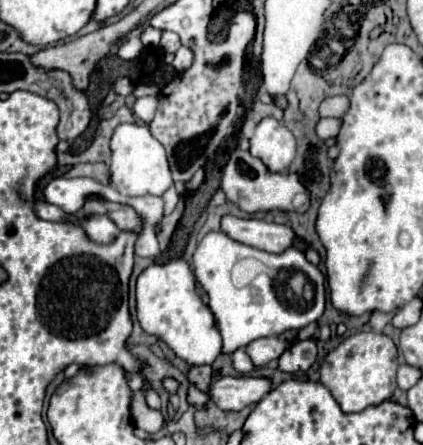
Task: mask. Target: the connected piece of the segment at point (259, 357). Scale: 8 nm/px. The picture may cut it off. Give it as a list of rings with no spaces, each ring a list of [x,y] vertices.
[[[290,336],[290,338],[258,338],[256,342],[250,342],[246,346],[248,356],[252,358],[254,366],[266,366],[270,360],[278,360],[282,356],[284,350],[288,350],[292,344],[296,344],[298,338]]]

